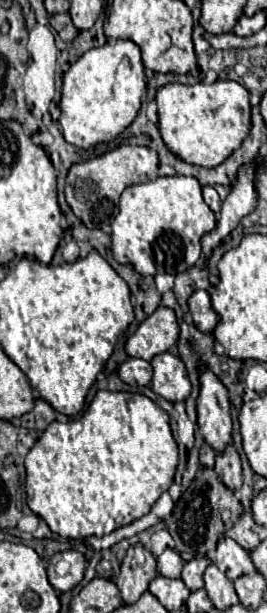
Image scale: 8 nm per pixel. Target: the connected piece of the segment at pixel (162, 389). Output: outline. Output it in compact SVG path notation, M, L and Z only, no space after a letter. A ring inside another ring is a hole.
M160 353L152 359L154 379L152 391L170 403L186 401L190 395L190 381L186 375L186 367L180 357L172 353Z

